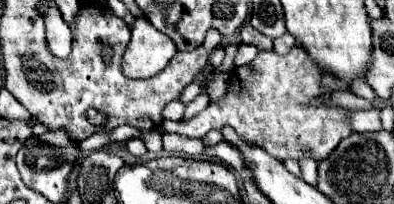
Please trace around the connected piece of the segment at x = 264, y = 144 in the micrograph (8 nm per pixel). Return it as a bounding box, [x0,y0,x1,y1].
[162,44,352,160]

